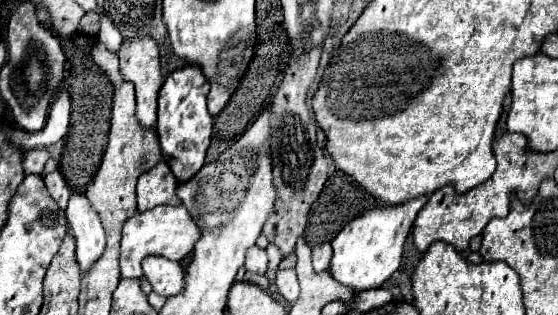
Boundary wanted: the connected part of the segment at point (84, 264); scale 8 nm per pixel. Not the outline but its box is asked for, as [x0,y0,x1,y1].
[65,192,105,274]

